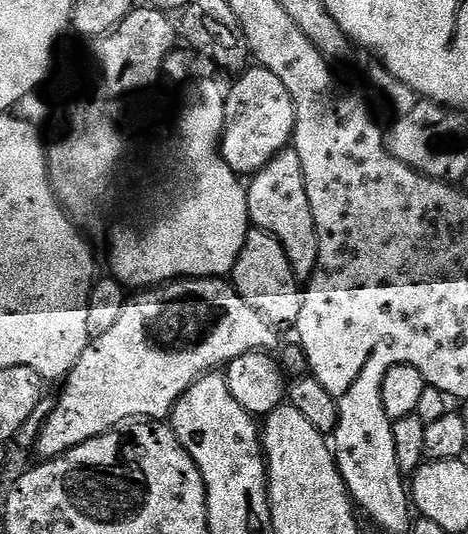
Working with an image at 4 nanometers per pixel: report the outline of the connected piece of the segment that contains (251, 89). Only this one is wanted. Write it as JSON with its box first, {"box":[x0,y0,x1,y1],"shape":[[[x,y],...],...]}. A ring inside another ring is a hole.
{"box":[221,65,295,177],"shape":[[[251,65],[236,79],[223,103],[221,154],[238,176],[250,177],[292,142],[295,110],[289,89],[269,69]]]}

